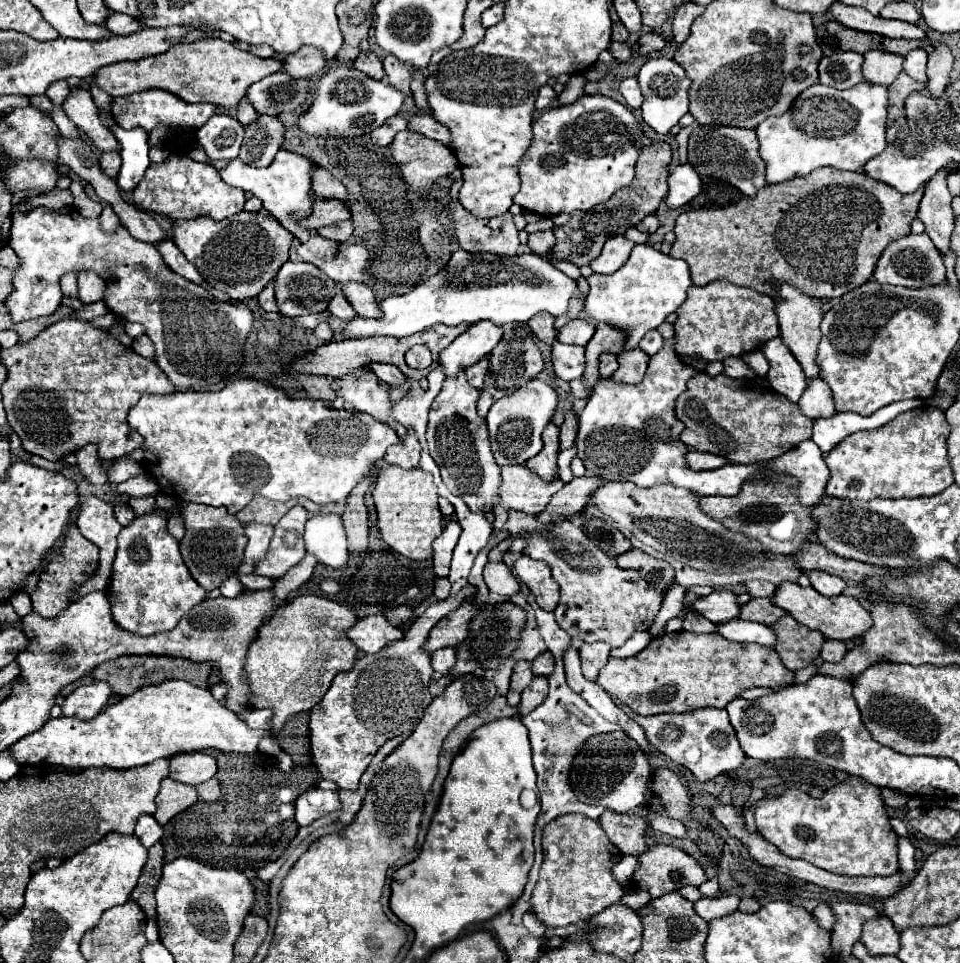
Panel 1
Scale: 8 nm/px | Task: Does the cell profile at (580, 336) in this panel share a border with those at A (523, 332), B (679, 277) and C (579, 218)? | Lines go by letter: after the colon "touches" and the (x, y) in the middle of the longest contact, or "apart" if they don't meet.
A: apart
B: touches (588, 319)
C: apart

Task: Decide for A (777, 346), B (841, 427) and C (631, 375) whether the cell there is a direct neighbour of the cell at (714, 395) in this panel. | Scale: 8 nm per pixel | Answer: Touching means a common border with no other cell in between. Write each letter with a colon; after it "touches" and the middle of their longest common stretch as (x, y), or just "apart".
A: touches (782, 395)
B: touches (812, 430)
C: apart

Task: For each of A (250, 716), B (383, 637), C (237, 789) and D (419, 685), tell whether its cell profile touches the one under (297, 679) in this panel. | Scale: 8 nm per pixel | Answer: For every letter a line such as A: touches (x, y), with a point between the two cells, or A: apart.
A: touches (266, 707)
B: touches (350, 639)
C: touches (290, 716)
D: touches (332, 682)

